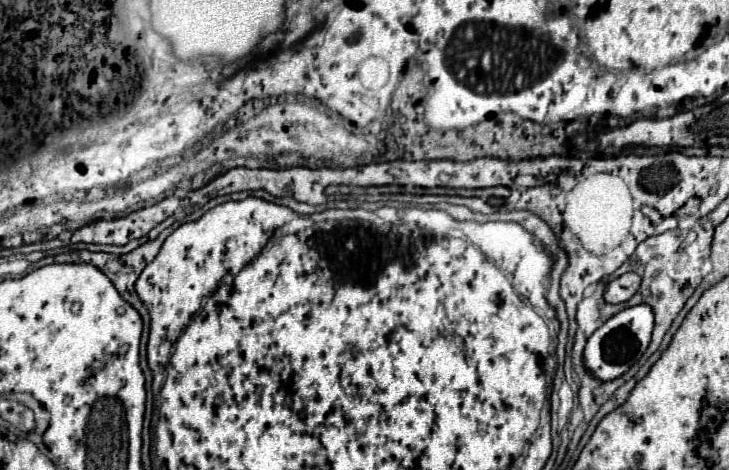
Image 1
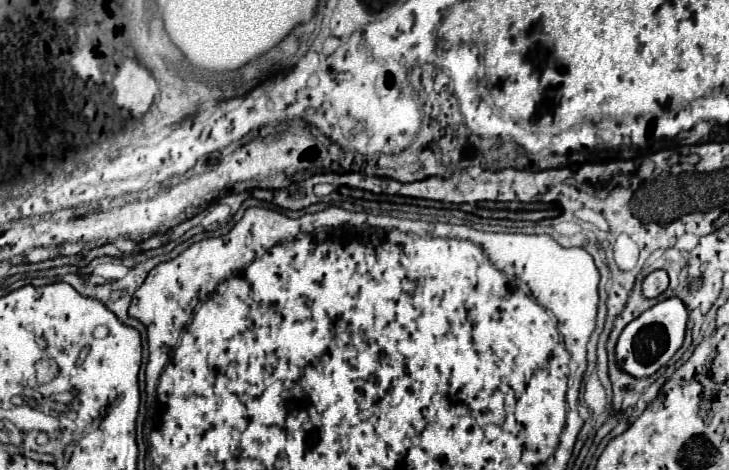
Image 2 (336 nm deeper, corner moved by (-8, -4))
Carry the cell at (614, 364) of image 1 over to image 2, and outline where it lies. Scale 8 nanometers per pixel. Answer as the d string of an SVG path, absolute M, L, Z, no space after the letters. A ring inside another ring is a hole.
M667 298L647 312L639 316L639 320L633 320L623 328L617 346L615 346L615 356L617 356L617 366L633 376L633 378L645 378L655 374L683 344L685 336L685 324L687 324L687 310L679 298Z

